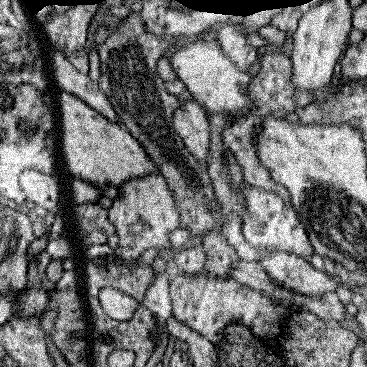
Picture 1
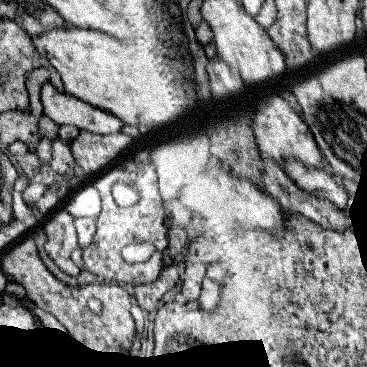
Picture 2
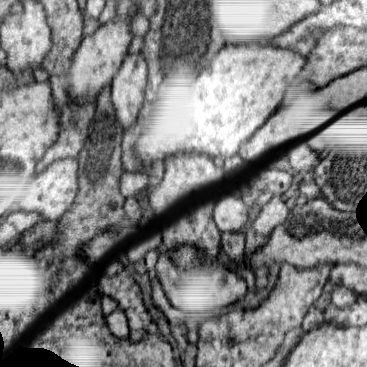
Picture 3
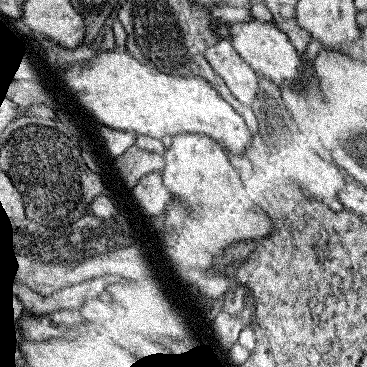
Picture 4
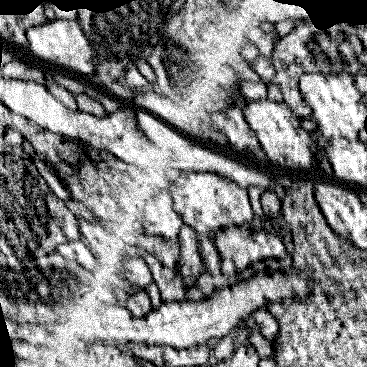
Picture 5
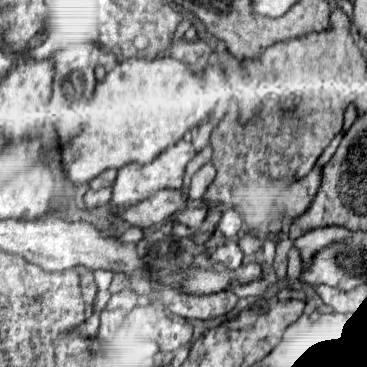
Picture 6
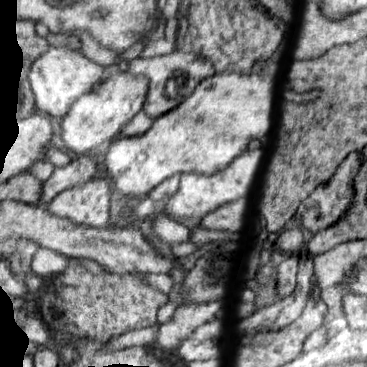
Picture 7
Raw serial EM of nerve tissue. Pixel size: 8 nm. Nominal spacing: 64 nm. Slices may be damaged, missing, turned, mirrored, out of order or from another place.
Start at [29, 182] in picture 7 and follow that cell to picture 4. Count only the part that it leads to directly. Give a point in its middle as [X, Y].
[354, 198]

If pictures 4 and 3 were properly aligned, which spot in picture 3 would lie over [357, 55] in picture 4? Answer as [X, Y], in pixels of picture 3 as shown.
[7, 93]

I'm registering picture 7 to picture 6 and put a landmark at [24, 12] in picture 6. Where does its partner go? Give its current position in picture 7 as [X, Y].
[127, 17]

